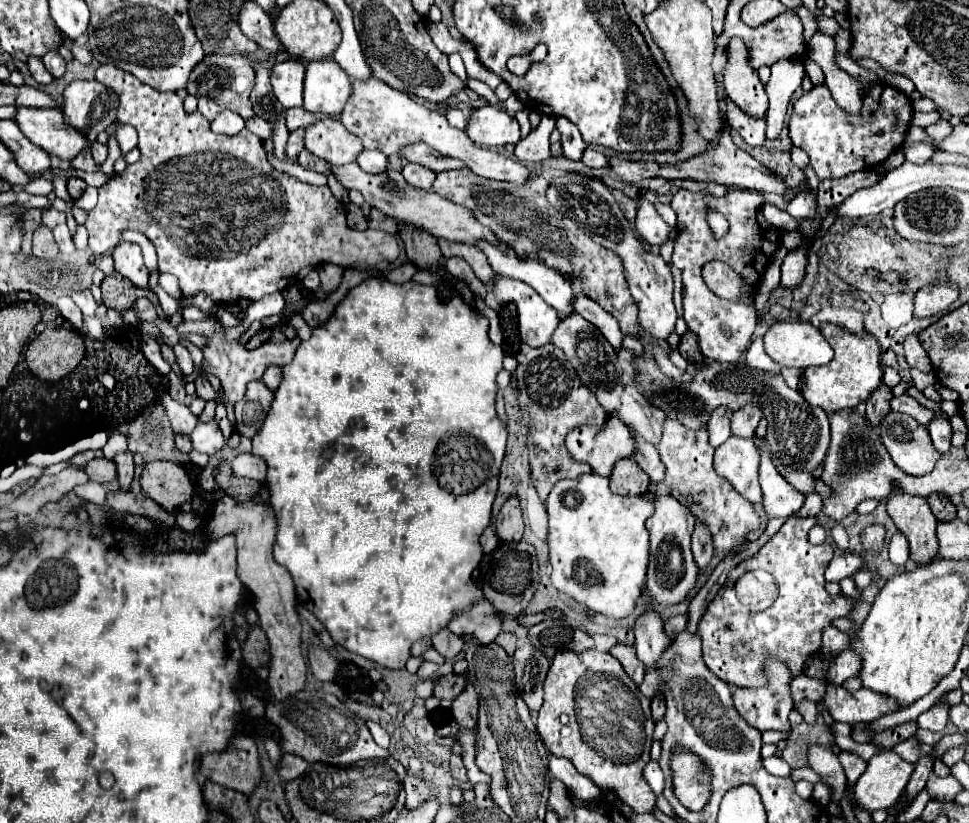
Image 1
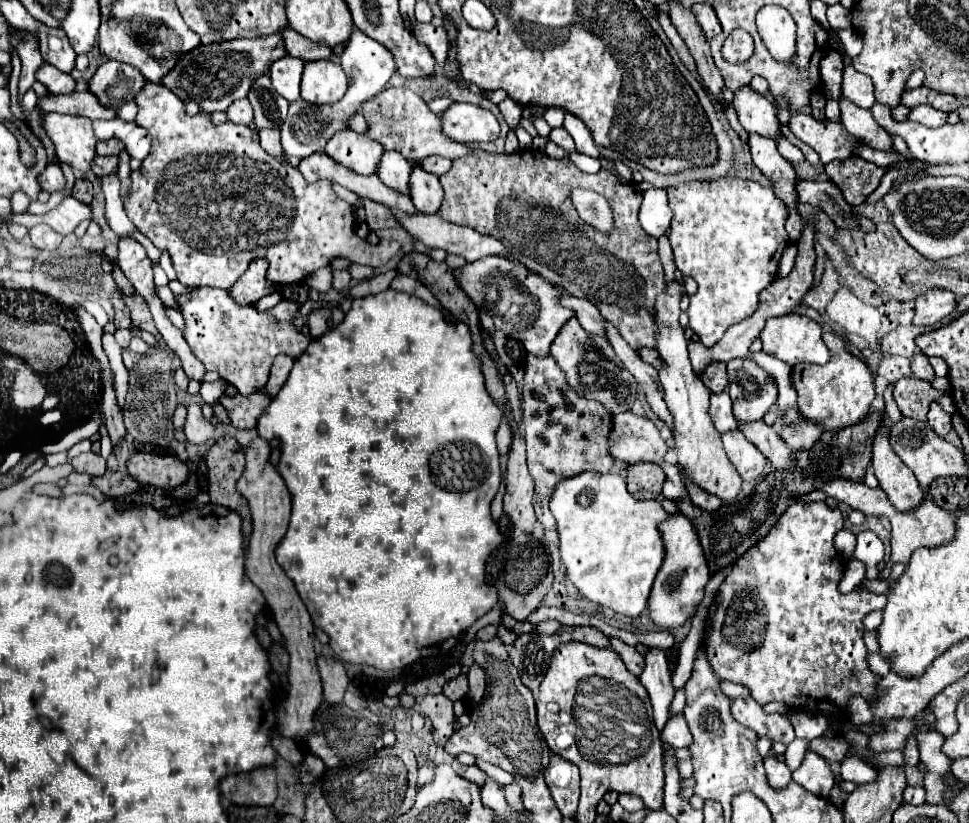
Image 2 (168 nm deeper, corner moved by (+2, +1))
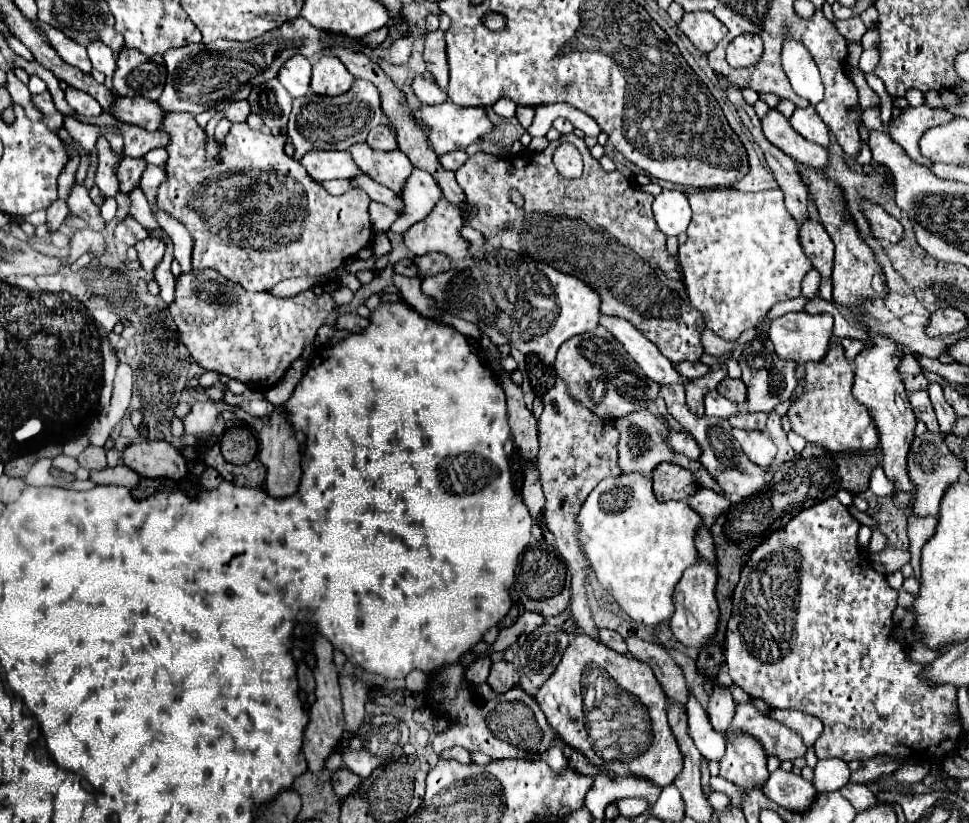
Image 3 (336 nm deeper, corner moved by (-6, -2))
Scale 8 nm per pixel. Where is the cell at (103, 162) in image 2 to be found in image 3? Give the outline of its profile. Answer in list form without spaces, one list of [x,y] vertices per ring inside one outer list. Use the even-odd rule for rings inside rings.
[[[123,157],[119,167],[117,167],[117,179],[119,179],[119,193],[129,193],[133,187],[139,185],[141,173],[145,169],[145,159],[133,159],[133,157]]]

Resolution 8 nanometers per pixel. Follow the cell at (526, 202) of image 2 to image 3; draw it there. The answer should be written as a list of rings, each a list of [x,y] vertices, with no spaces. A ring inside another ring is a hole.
[[[573,133],[561,135],[557,141],[549,143],[545,151],[515,157],[497,157],[493,153],[479,151],[455,171],[455,177],[465,193],[465,207],[461,209],[463,223],[481,231],[489,245],[515,251],[531,261],[543,261],[561,273],[579,277],[599,293],[603,315],[627,319],[673,363],[699,361],[703,353],[699,341],[699,335],[705,329],[703,317],[691,307],[677,271],[677,261],[667,253],[665,235],[655,225],[651,213],[653,195],[641,191],[619,171],[603,171],[599,161],[591,157],[583,139],[575,137]],[[561,143],[571,143],[579,149],[583,157],[583,175],[579,179],[565,179],[553,165],[553,151]],[[515,189],[523,195],[523,207],[511,203],[511,191]]]

